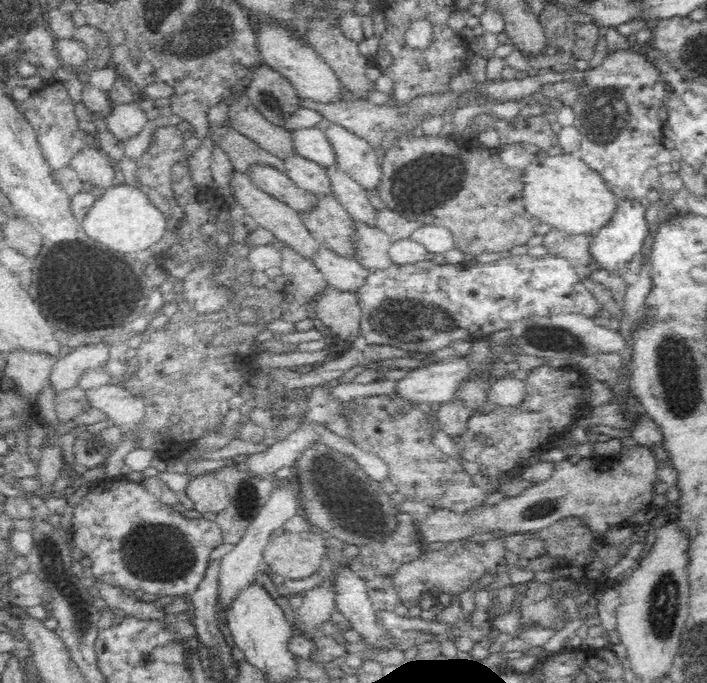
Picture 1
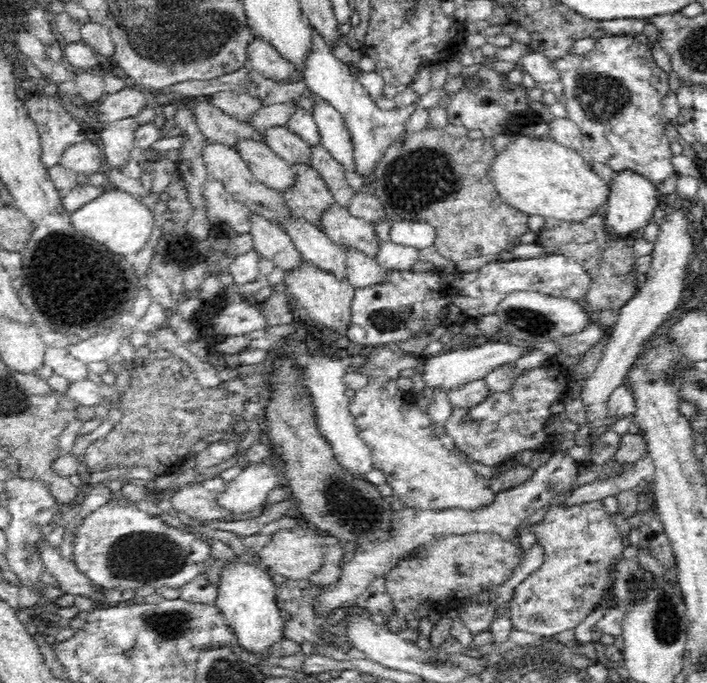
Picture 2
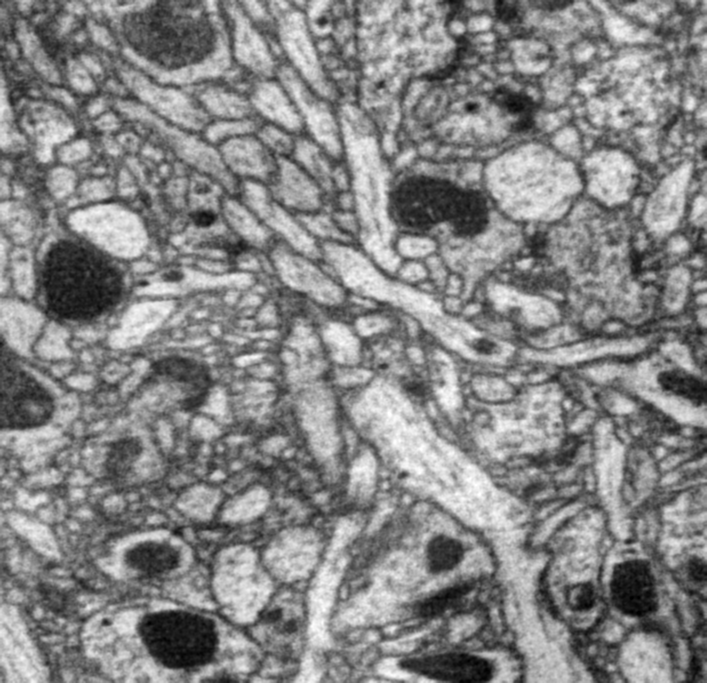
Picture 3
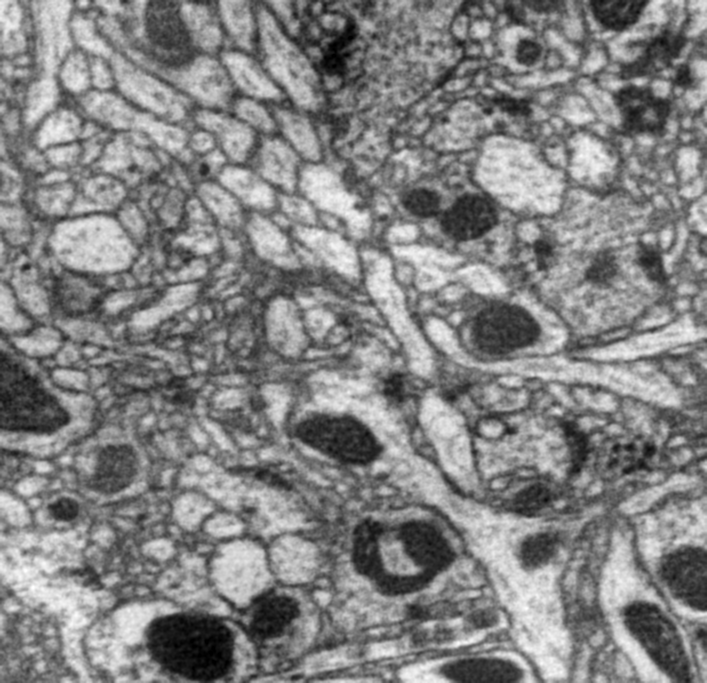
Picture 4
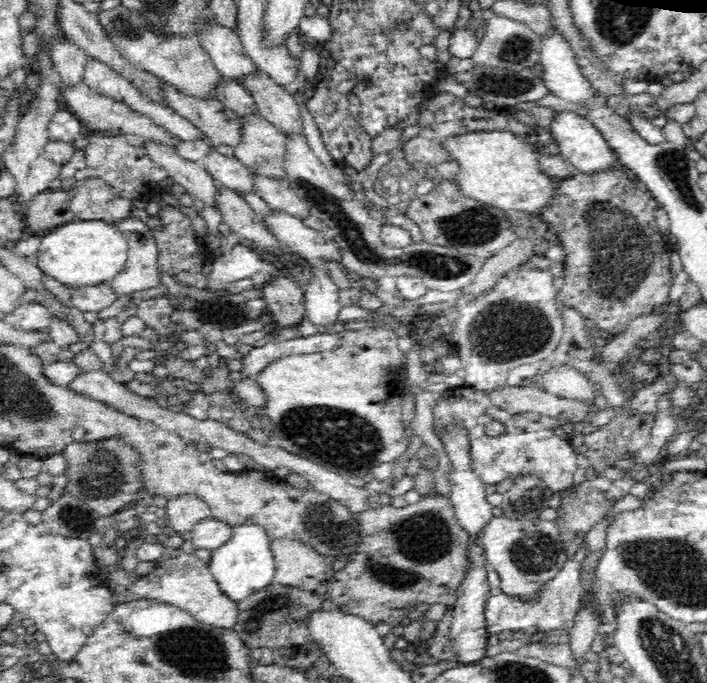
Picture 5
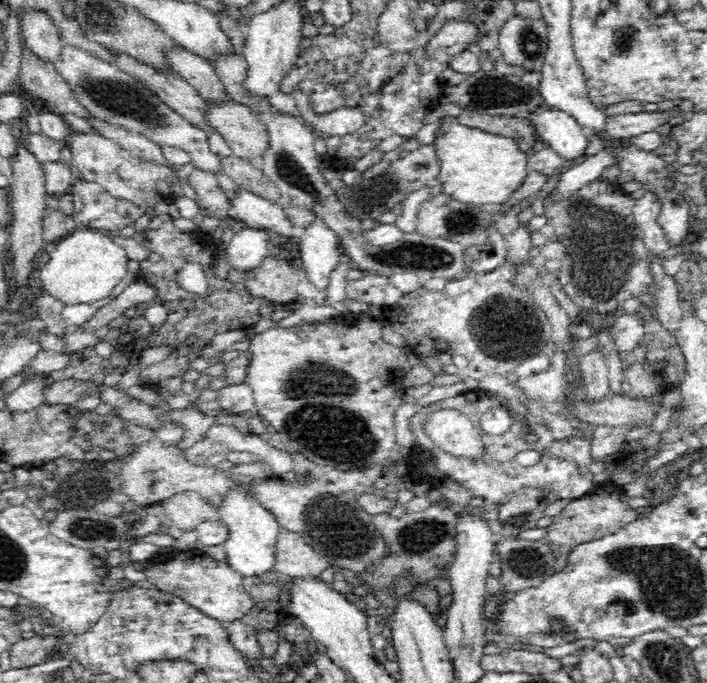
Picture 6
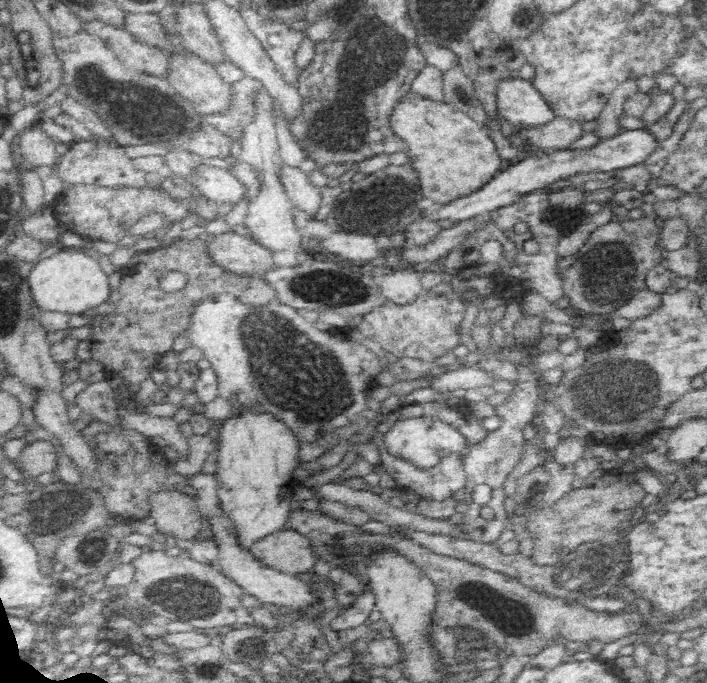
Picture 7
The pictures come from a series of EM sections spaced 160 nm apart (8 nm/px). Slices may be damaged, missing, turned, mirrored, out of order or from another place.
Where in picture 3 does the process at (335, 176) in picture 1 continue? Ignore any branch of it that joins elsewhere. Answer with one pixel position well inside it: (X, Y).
(314, 159)

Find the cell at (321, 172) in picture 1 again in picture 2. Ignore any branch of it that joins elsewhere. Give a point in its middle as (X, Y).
(291, 147)

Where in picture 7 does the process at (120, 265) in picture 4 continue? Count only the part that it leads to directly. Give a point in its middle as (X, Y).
(70, 283)

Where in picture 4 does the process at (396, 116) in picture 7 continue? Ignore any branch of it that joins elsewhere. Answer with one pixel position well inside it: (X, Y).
(512, 171)

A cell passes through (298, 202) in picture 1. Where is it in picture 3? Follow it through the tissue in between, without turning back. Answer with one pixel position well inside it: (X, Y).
(246, 154)

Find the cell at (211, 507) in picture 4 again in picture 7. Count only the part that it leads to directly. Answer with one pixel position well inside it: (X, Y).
(177, 514)

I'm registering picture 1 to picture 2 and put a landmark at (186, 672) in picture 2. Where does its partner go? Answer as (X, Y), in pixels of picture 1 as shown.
(197, 672)

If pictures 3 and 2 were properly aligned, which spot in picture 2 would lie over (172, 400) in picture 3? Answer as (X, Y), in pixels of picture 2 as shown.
(159, 406)

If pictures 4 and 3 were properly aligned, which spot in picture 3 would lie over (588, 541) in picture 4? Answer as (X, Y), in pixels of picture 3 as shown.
(587, 533)

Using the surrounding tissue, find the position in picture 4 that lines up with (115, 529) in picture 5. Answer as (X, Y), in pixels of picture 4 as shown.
(114, 530)

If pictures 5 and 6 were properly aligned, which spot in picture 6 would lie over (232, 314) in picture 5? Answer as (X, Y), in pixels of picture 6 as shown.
(230, 313)

